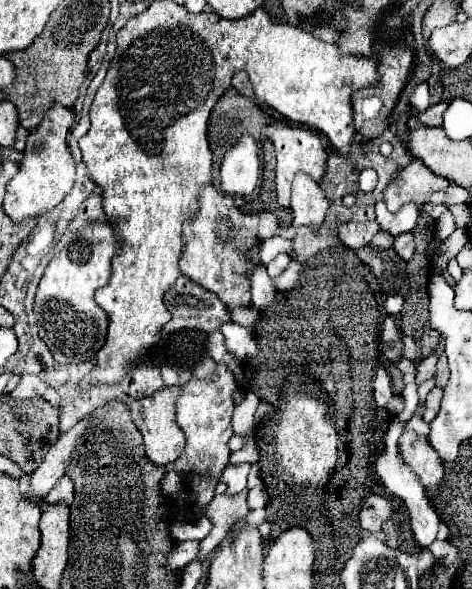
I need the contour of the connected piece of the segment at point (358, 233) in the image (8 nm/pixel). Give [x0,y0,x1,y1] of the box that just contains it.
[337,220,379,250]

